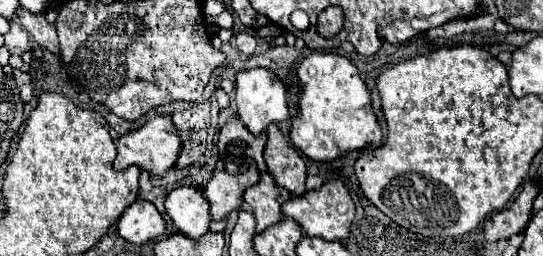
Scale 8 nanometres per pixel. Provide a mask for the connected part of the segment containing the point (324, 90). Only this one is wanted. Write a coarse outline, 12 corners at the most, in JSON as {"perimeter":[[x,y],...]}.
{"perimeter":[[354,64],[296,66],[290,140],[310,160],[376,148],[382,130]]}

